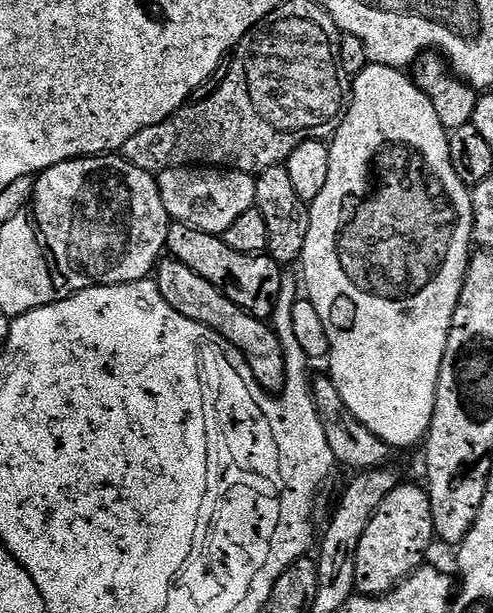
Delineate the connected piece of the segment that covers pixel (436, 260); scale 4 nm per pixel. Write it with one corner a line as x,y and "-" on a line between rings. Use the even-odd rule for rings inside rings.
369,63
351,82
350,100
346,105
344,119
332,134
328,145
330,175
326,179
326,187
322,187
318,199
311,201
308,210
310,231
306,231
306,247
302,258
302,266
304,265
302,289
314,311
318,311
318,319
322,319
322,327
326,327
327,376
332,378
334,387
338,387
338,395
342,395
342,403
350,407
350,415
354,415
358,423
374,431
374,435
378,435
378,439
385,441
393,450
406,449
410,445
423,442
428,428
432,426
438,371
442,367
442,355
446,355
446,339
450,335
452,316
458,307
468,262
474,252
472,194
469,186
464,185
462,179
458,179
458,171
454,171
454,163
450,159
448,135
449,130
444,129
441,120
438,119
438,111
434,109
431,98
419,89
407,72

